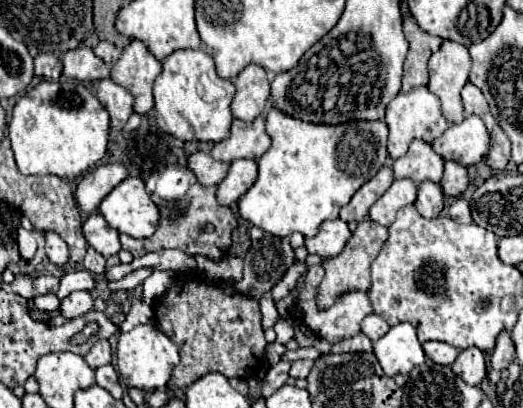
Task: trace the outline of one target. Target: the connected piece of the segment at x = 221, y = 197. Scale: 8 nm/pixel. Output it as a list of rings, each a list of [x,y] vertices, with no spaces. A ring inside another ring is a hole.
[[[237,159],[229,165],[227,177],[217,185],[217,201],[225,207],[231,207],[239,197],[255,183],[257,163],[253,159]]]

